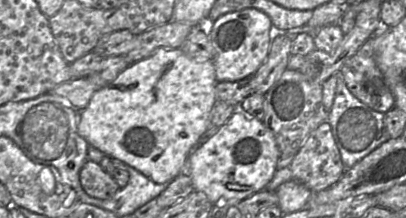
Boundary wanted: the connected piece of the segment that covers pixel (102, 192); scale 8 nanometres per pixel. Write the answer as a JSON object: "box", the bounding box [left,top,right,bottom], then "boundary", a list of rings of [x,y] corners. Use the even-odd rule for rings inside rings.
{"box":[80,160,119,199],"boundary":[[[87,160],[80,171],[80,183],[91,197],[109,199],[119,190],[119,185],[99,163]]]}

